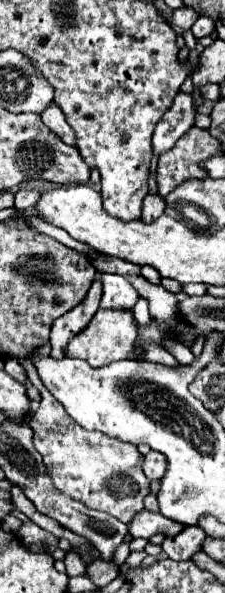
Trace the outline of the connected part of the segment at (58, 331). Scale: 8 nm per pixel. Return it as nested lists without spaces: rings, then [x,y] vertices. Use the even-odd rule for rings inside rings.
[[[97,274],[85,302],[81,302],[81,306],[75,306],[75,310],[71,310],[69,314],[65,314],[53,322],[53,326],[51,326],[51,358],[55,358],[55,360],[65,358],[65,348],[67,348],[69,340],[75,338],[79,332],[83,332],[89,326],[91,318],[99,310],[99,300],[101,300],[101,278]]]

